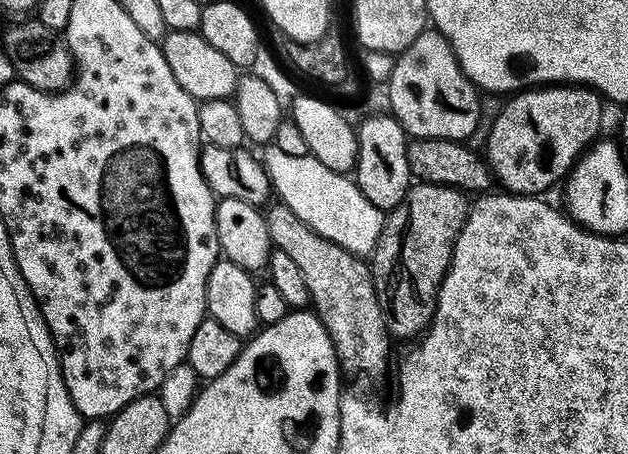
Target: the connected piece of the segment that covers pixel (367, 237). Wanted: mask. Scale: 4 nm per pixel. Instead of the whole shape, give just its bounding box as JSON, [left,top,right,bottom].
[269,151,384,256]

